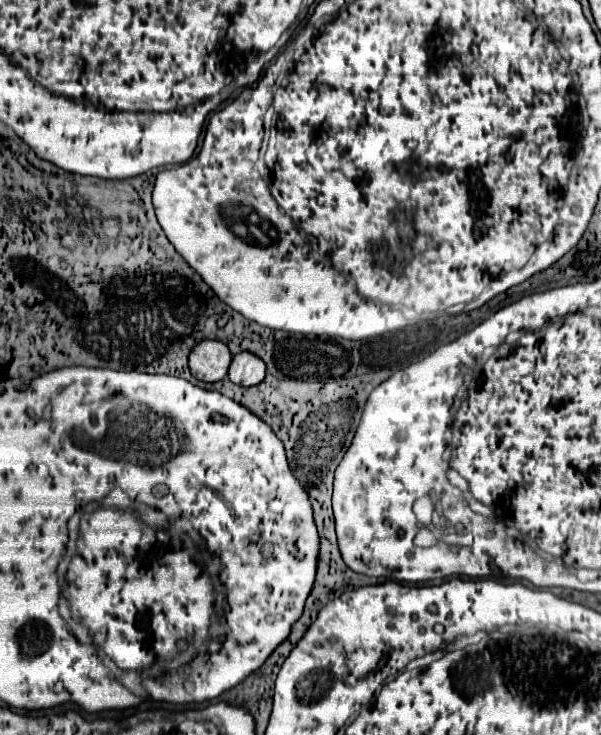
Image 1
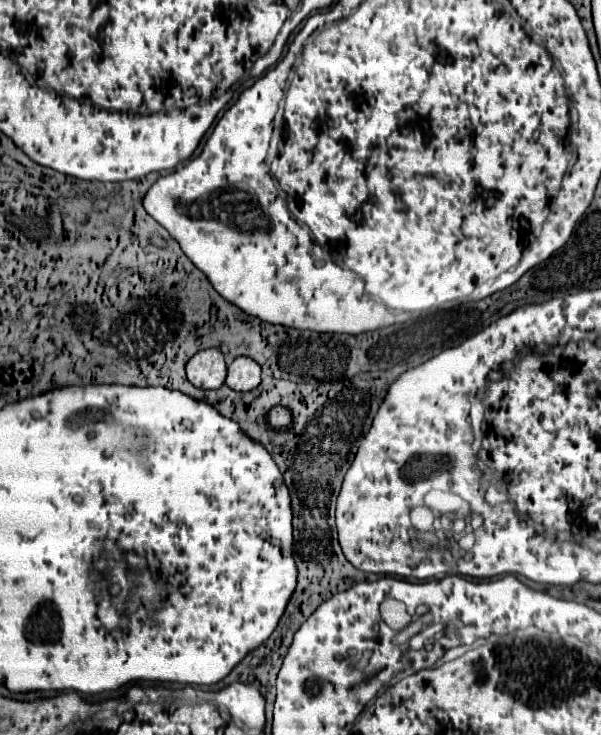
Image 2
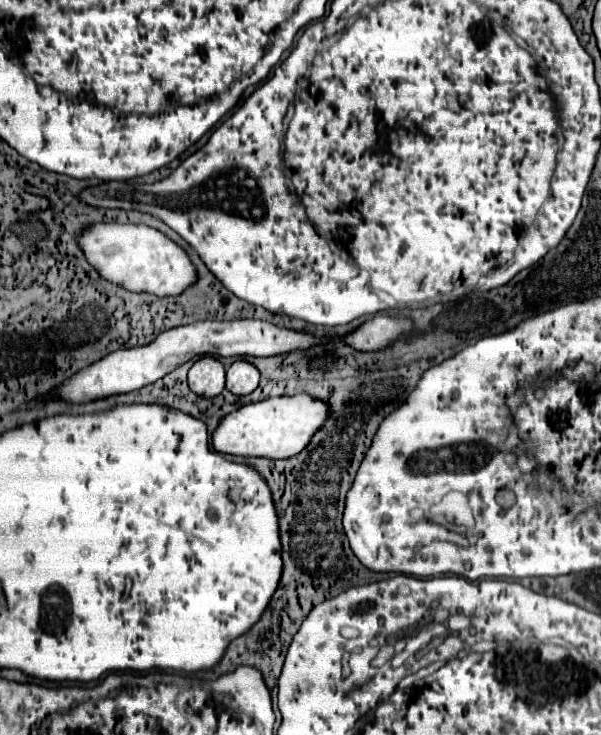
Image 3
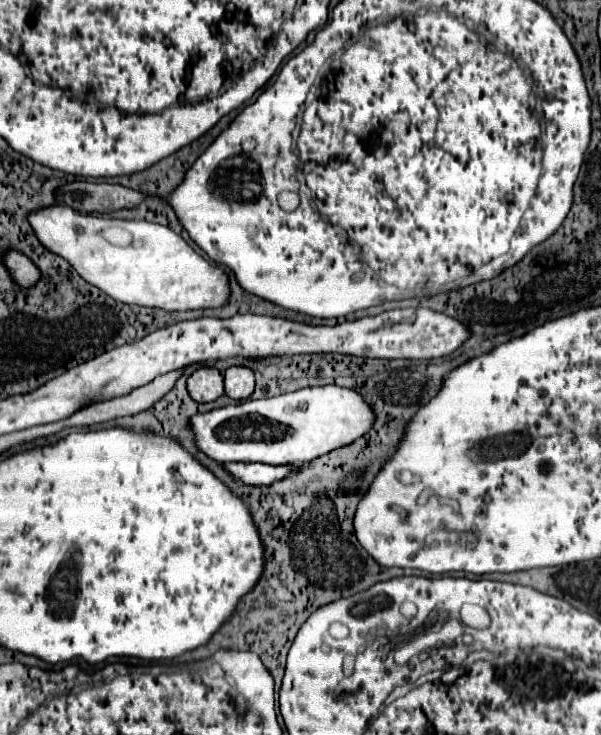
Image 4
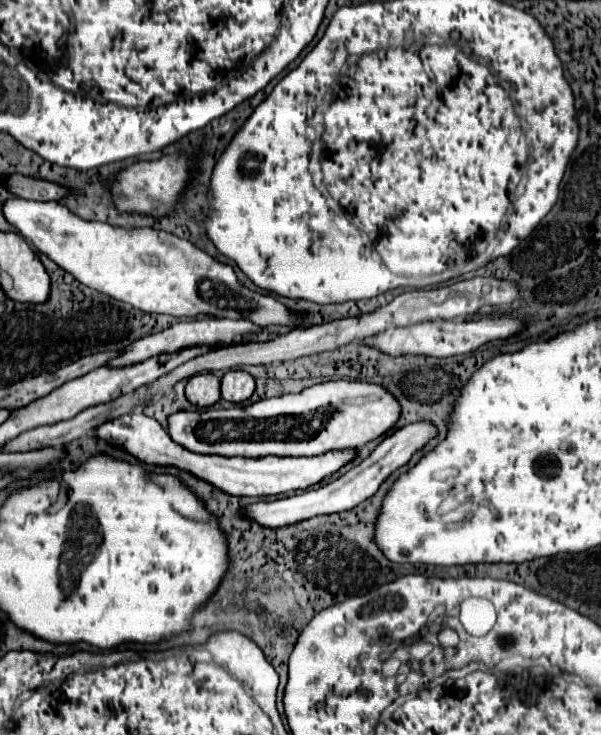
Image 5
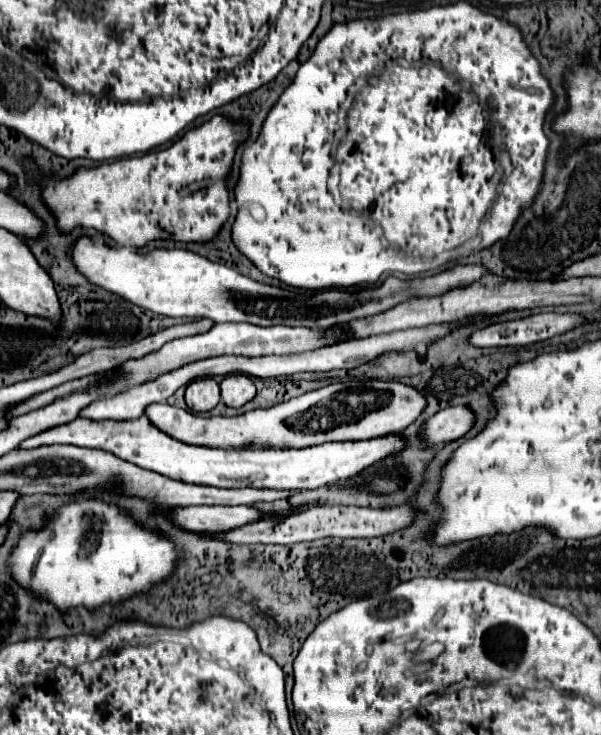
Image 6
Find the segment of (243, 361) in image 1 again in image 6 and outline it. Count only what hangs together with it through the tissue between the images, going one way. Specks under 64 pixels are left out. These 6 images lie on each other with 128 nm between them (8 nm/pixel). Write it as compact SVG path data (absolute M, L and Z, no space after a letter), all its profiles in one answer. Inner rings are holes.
M230 374L220 382L222 402L232 408L240 408L256 396L254 382L244 374Z

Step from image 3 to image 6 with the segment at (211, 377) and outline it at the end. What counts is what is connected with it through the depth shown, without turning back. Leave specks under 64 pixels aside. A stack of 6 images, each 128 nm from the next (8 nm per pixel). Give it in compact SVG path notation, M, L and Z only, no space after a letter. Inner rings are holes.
M196 378L186 388L186 406L192 412L210 412L220 402L220 388L212 378Z

